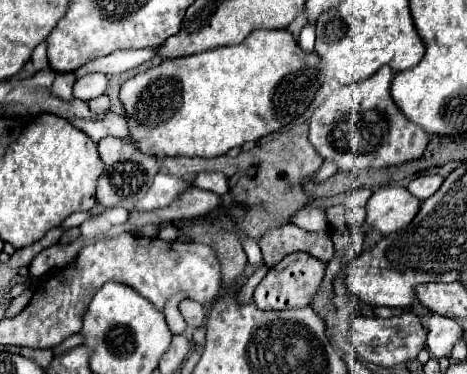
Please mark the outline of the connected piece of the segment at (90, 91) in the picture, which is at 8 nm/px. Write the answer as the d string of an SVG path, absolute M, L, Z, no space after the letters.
M86 74L74 84L74 96L88 102L92 98L98 98L106 92L108 78L104 74Z

